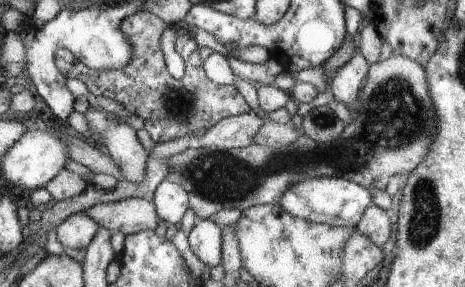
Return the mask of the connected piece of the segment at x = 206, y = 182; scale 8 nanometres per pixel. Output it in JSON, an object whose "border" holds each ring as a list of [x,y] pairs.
{"border":[[[391,55],[387,60],[377,61],[370,65],[357,100],[355,118],[352,117],[352,122],[343,128],[343,132],[327,144],[319,144],[303,133],[291,146],[274,149],[255,143],[247,148],[230,149],[217,146],[195,147],[192,143],[185,151],[169,158],[169,174],[163,180],[178,182],[185,189],[189,194],[189,206],[198,219],[211,219],[211,216],[223,208],[243,211],[254,205],[277,204],[287,188],[301,180],[339,177],[355,181],[373,192],[385,191],[391,176],[411,174],[421,164],[435,134],[437,114],[429,94],[425,70],[417,62],[403,56]]]}

